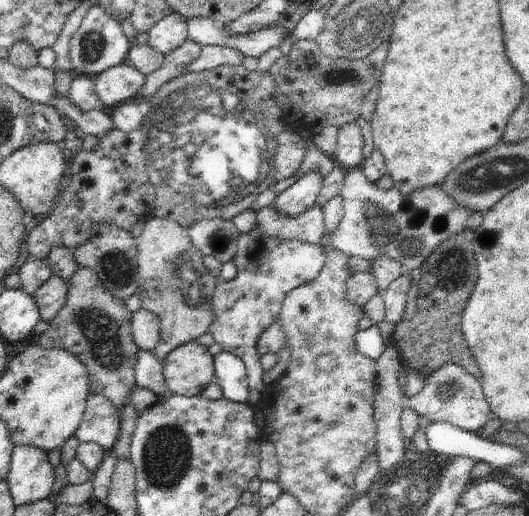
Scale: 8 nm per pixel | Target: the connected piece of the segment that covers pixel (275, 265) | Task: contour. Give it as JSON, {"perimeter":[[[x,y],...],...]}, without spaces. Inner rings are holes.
{"perimeter":[[[256,227],[240,236],[234,259],[237,275],[230,281],[217,280],[211,300],[214,313],[209,332],[223,350],[234,353],[244,362],[249,383],[249,403],[258,403],[266,391],[266,385],[262,382],[264,371],[257,351],[258,338],[266,327],[280,317],[286,294],[318,277],[326,261],[326,249],[319,242],[270,239],[264,237]]]}

